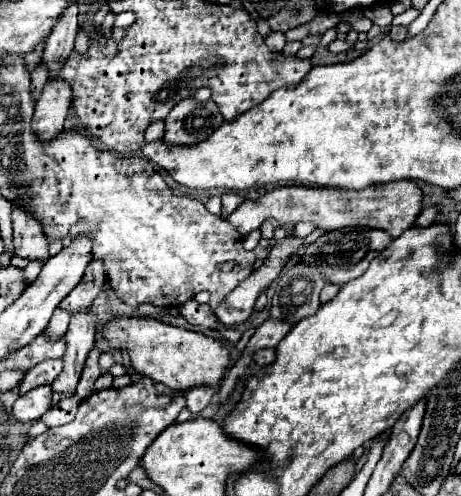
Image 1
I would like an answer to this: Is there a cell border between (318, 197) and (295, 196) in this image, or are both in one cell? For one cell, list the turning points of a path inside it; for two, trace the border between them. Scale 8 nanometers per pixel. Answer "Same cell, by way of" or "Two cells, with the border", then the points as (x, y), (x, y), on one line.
Same cell, by way of (306, 200)

